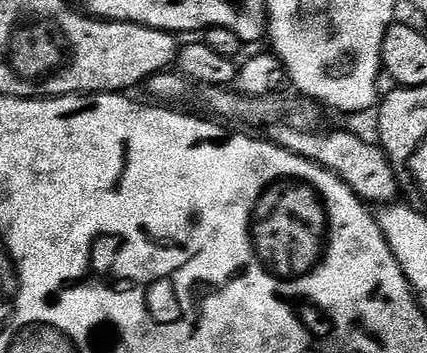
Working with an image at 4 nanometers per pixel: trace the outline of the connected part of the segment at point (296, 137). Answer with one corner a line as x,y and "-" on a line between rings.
276,123
271,126
271,140
275,144
281,145
286,151
296,153
299,157
310,159
318,163
322,168
336,173
341,179
360,197
365,203
371,203
376,207
383,207
397,200
396,192
399,191
400,185
396,182
397,170
388,161
388,156
379,144
363,141
360,137
355,137
352,133
315,133
312,129
299,129
296,125
284,125
285,123

